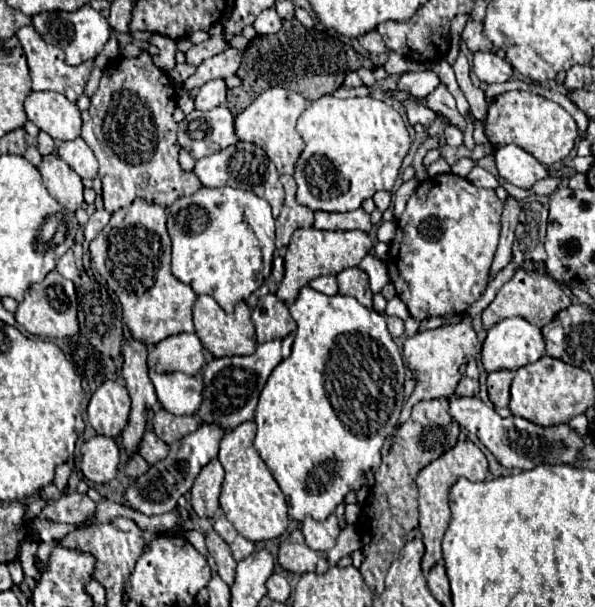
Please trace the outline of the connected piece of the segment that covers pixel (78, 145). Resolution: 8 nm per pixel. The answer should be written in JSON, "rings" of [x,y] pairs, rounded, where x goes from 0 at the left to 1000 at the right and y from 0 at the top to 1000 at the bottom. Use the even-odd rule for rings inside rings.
{"rings":[[[138,227],[104,234],[97,244],[97,254],[131,290],[138,290],[138,293],[158,293],[161,290],[161,283],[165,283],[161,257]]]}

